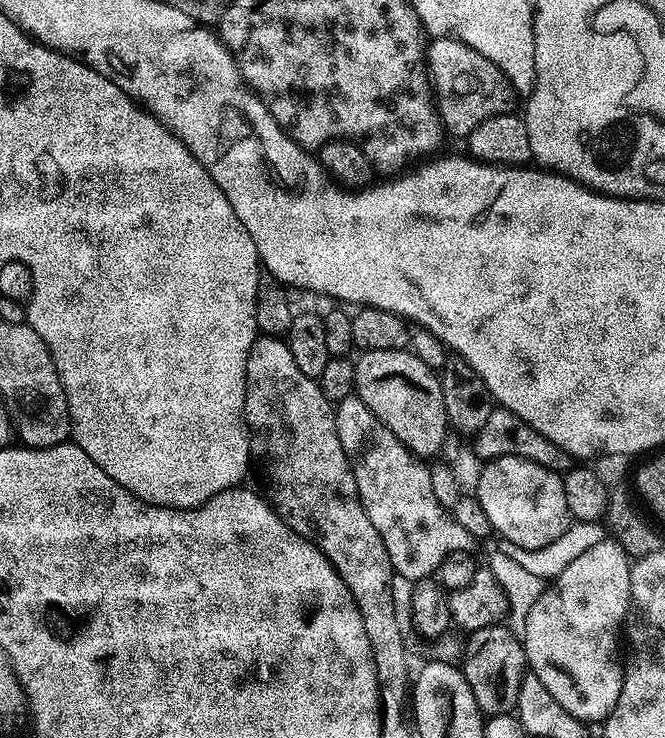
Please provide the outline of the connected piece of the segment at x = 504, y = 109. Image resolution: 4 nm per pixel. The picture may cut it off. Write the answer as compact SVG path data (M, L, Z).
M451 36L433 39L426 48L426 63L434 89L436 111L449 137L466 138L482 122L495 116L509 115L515 109L512 107L518 101L518 93L506 74L502 74L502 70L498 70L490 58L482 58L478 50L466 46L462 41L454 40Z

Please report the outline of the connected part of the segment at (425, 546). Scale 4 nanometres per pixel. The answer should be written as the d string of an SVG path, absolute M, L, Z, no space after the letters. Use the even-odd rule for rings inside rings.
M358 395L342 398L336 405L336 425L338 426L338 442L342 442L342 450L346 450L346 458L352 467L354 482L358 482L358 494L366 514L370 514L370 522L374 522L374 530L382 534L382 542L386 542L386 554L390 554L392 571L395 575L410 581L426 580L435 573L442 561L450 554L477 551L477 537L468 533L453 518L451 511L442 507L431 489L429 465L412 451L372 413L370 406L362 402Z

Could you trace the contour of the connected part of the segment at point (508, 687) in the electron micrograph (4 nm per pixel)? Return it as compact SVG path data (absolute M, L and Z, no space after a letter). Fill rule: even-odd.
M498 623L471 633L467 637L468 645L465 643L462 648L463 674L470 686L470 694L474 694L474 702L478 702L485 717L515 713L518 690L526 675L521 637L512 636L511 630L504 627L503 623Z

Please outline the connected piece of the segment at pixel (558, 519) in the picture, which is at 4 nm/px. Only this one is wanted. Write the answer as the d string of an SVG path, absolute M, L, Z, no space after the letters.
M503 456L487 461L479 474L474 495L482 510L486 510L492 531L500 540L509 540L526 550L538 550L564 538L570 517L564 481L557 473L521 456Z

